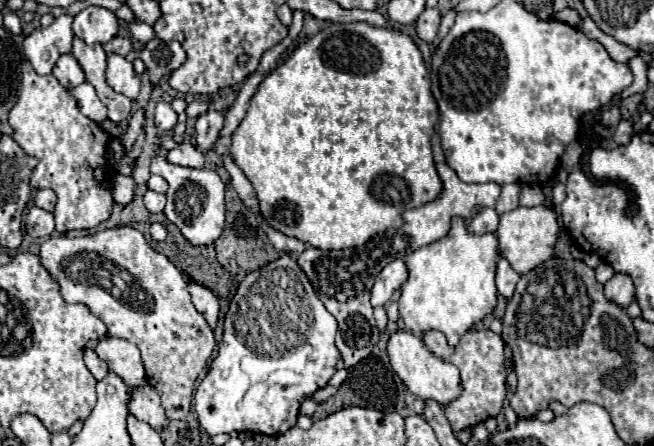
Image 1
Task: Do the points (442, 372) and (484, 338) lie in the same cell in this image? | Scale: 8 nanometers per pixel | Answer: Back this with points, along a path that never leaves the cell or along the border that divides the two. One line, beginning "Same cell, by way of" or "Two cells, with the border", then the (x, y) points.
Two cells, with the border (422, 337), (424, 345), (436, 357), (455, 365), (461, 375), (462, 395), (460, 395), (459, 399), (452, 401), (452, 403), (443, 408)

